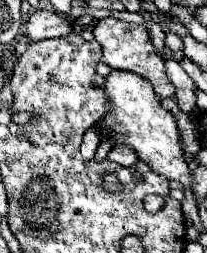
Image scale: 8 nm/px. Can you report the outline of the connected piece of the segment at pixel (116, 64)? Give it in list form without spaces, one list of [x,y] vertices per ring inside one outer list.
[[[103,18],[93,28],[93,34],[95,34],[95,40],[103,46],[101,62],[105,62],[117,70],[129,70],[129,72],[141,74],[143,78],[147,78],[153,84],[155,94],[161,98],[175,94],[175,86],[171,84],[171,80],[165,74],[165,60],[161,58],[161,54],[155,52],[155,46],[151,42],[151,36],[149,36],[145,24],[133,26],[133,24],[127,24],[123,20],[117,20],[117,18]]]

